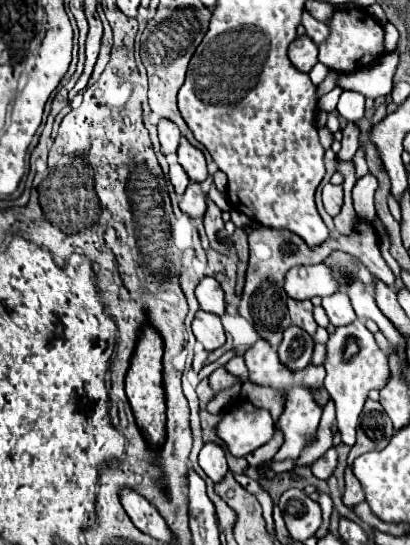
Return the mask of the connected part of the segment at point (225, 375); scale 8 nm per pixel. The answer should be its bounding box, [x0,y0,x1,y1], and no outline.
[209,368,237,392]

